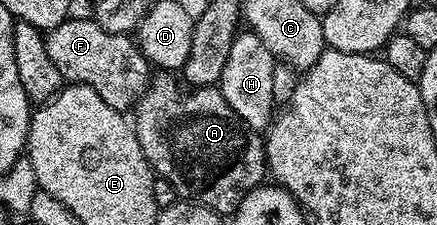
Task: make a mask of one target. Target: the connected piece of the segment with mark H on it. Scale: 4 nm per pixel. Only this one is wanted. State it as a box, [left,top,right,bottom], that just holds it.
[218,29,277,133]

